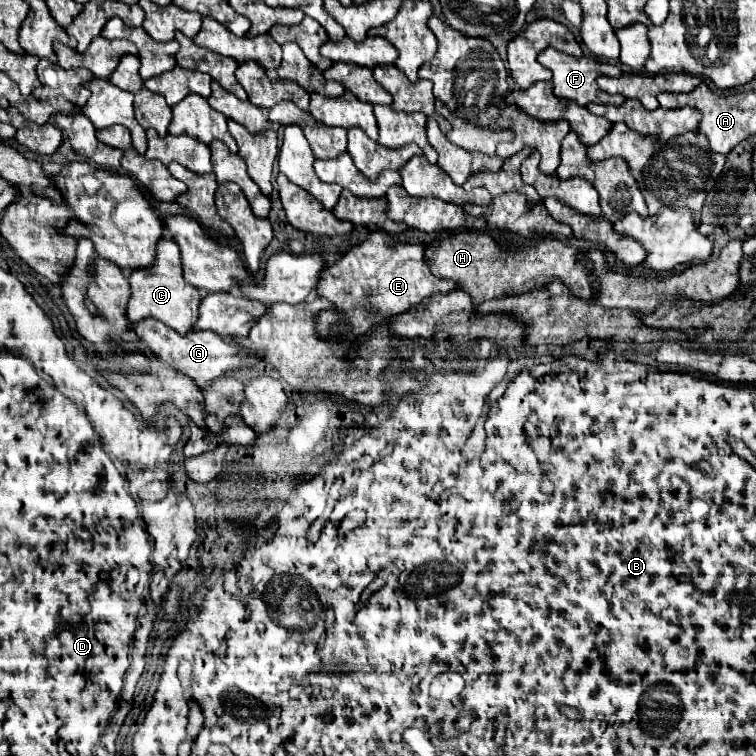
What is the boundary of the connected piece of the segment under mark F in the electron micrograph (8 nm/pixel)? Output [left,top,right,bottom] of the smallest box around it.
[538,48,623,106]

